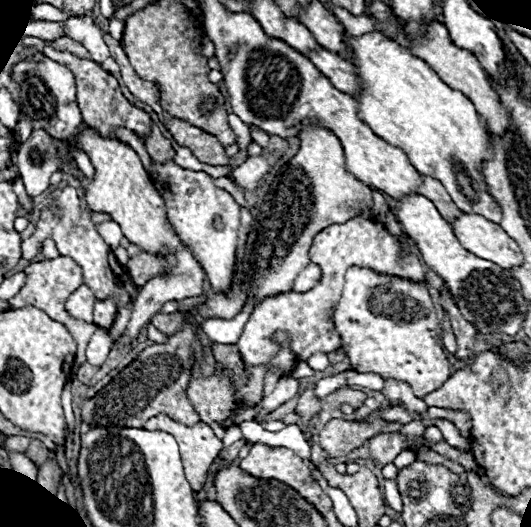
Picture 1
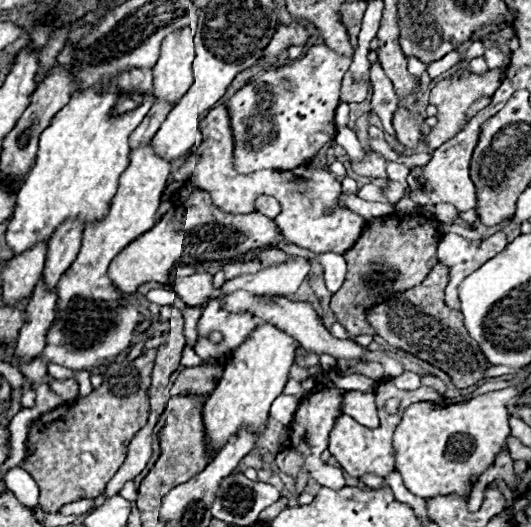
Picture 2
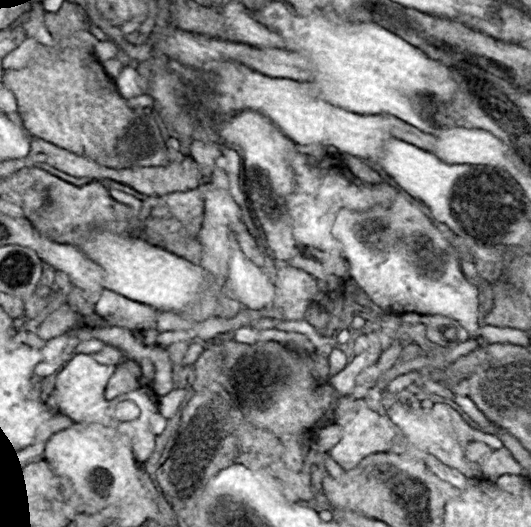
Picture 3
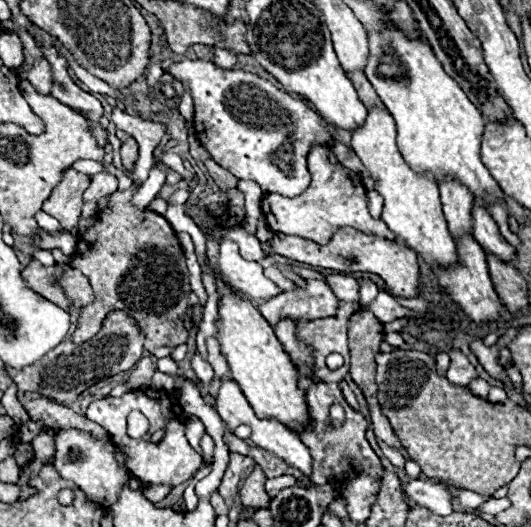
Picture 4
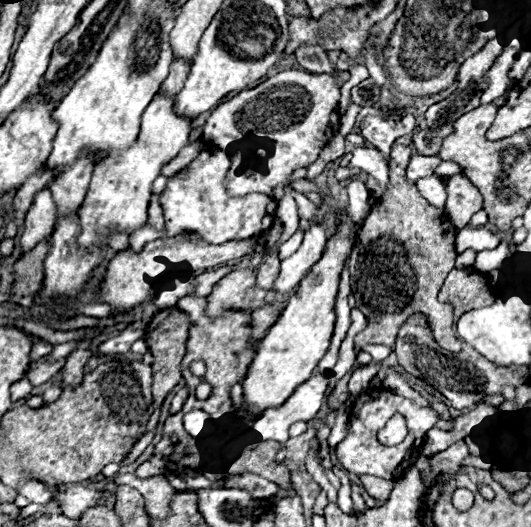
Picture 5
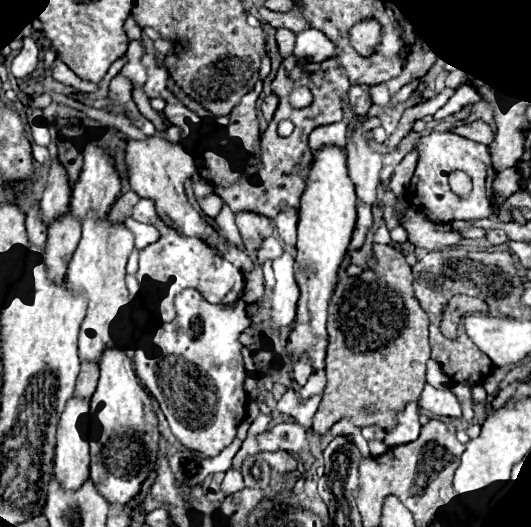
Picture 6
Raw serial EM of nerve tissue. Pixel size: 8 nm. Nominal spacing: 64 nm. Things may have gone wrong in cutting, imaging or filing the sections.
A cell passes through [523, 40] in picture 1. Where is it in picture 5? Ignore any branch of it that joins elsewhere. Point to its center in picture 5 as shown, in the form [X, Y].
[0, 48]

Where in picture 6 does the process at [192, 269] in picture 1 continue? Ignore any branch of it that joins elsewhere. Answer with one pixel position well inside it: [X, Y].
[254, 227]

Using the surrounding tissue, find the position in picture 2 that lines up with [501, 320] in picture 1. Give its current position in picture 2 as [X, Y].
[253, 12]

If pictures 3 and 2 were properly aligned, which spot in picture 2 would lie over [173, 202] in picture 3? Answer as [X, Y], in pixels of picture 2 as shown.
[193, 334]

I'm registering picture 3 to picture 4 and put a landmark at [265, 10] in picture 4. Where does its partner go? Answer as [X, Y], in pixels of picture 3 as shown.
[516, 228]

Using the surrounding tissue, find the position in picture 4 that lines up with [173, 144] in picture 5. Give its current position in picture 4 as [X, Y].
[362, 148]

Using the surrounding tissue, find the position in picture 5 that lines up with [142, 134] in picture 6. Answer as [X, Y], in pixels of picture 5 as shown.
[94, 311]

